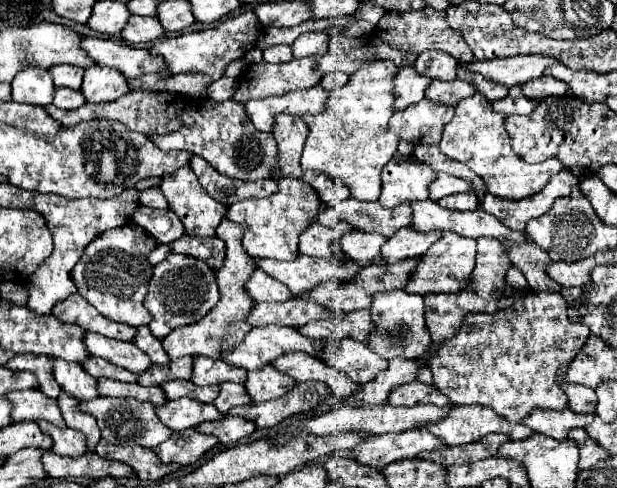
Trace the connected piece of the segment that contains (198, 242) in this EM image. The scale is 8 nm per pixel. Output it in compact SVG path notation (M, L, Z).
M183 235L181 239L171 243L171 249L173 249L173 253L181 253L181 255L189 255L189 257L201 259L213 271L223 267L225 243L219 237L191 237L191 235Z

